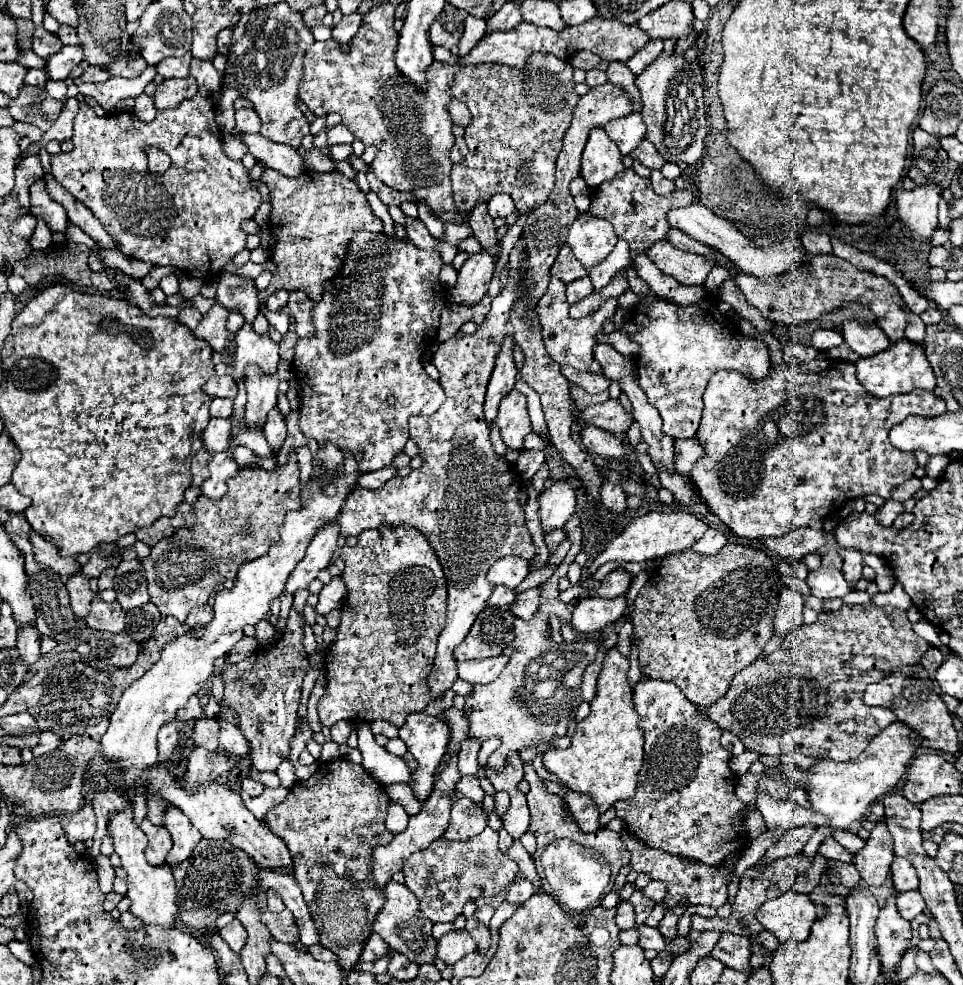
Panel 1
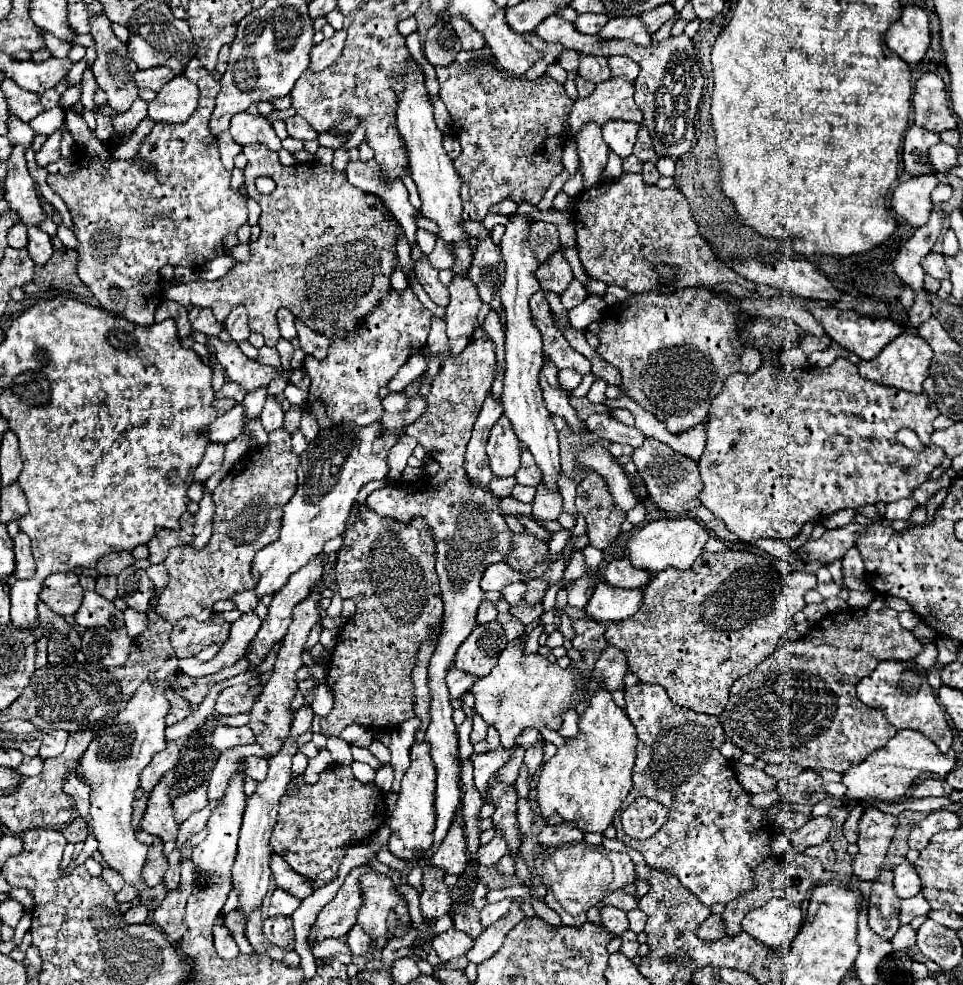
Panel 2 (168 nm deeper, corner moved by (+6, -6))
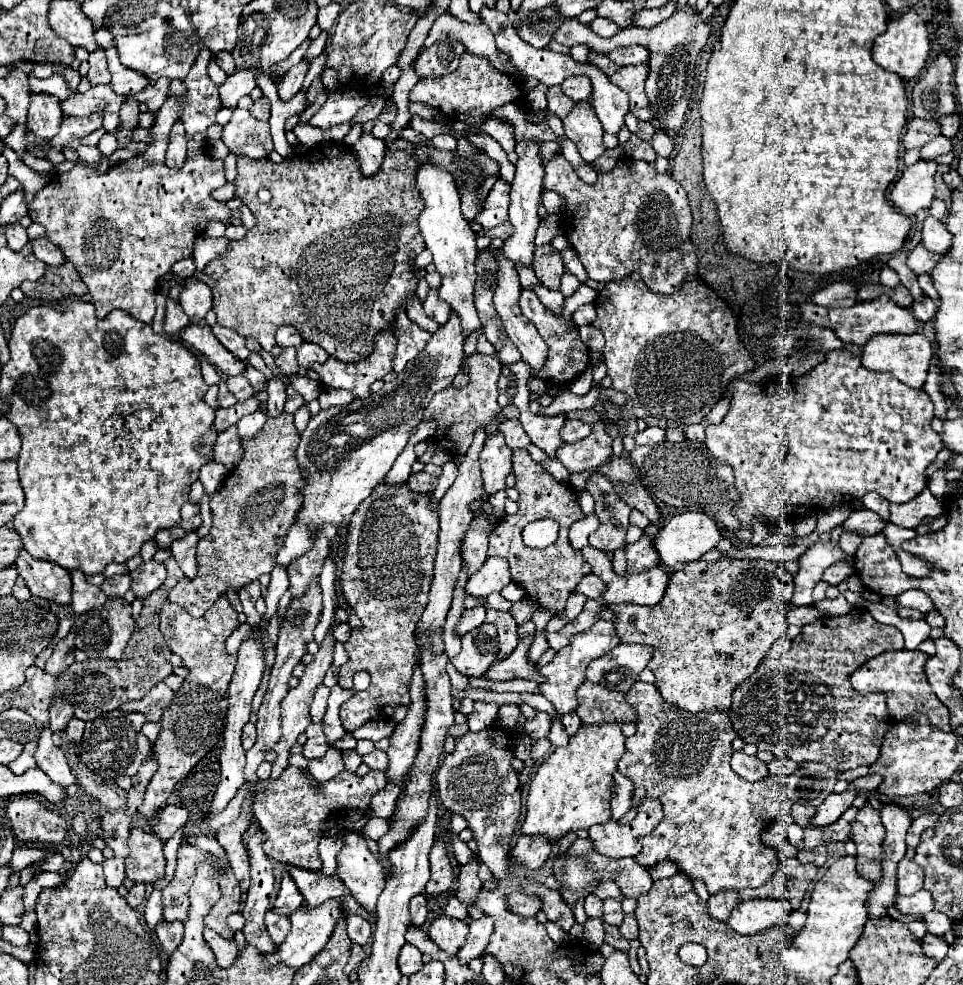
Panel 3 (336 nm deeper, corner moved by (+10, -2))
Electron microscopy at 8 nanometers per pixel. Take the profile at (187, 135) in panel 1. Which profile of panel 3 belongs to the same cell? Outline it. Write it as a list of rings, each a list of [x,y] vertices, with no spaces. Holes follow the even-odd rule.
[[[202,50],[186,78],[182,78],[186,86],[186,94],[180,98],[168,98],[164,106],[156,114],[156,124],[150,128],[152,142],[142,156],[130,158],[130,164],[116,164],[106,174],[88,170],[86,166],[76,166],[66,174],[54,176],[54,180],[42,188],[32,204],[30,218],[38,222],[46,230],[46,238],[64,250],[66,258],[76,266],[82,282],[88,286],[88,294],[96,306],[96,316],[106,318],[112,310],[124,310],[132,318],[152,324],[156,312],[155,294],[160,279],[172,268],[174,262],[192,256],[194,240],[206,230],[210,220],[220,220],[228,224],[230,210],[224,202],[216,202],[210,198],[210,192],[224,186],[224,162],[214,160],[204,152],[206,130],[214,124],[216,112],[222,108],[218,88],[208,76],[208,62],[212,60],[210,50]],[[176,120],[182,120],[186,126],[188,138],[188,158],[180,170],[172,170],[166,166],[164,156],[168,148],[168,134]]]

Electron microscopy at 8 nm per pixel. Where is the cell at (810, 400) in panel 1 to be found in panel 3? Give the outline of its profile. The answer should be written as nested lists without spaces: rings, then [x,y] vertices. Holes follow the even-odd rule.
[[[848,350],[830,352],[828,358],[822,364],[818,364],[810,374],[804,374],[802,378],[788,376],[788,378],[784,378],[780,382],[770,382],[770,384],[752,384],[752,382],[746,382],[742,378],[734,378],[730,384],[732,384],[732,388],[730,388],[730,392],[732,392],[732,408],[724,416],[724,420],[720,424],[706,428],[706,446],[720,462],[726,462],[726,464],[730,464],[734,468],[736,486],[738,486],[738,492],[740,492],[740,502],[738,502],[736,514],[738,514],[738,520],[742,522],[744,528],[752,528],[754,516],[760,518],[762,522],[766,522],[770,518],[798,518],[798,516],[802,516],[806,512],[826,510],[830,506],[834,506],[836,502],[842,504],[842,502],[846,502],[846,496],[850,496],[850,500],[860,500],[868,492],[878,492],[888,502],[904,504],[904,502],[916,498],[926,488],[926,480],[928,478],[926,478],[924,470],[928,468],[928,464],[932,464],[936,460],[936,454],[944,448],[942,438],[930,426],[930,422],[934,418],[930,396],[924,390],[914,390],[914,388],[898,382],[890,374],[866,370],[862,366],[862,358],[854,356]]]

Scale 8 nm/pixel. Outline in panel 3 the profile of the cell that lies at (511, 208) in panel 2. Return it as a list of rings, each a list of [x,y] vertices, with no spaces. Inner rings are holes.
[[[498,180],[488,194],[486,204],[476,214],[476,222],[482,228],[496,228],[508,220],[508,204],[510,204],[510,184],[506,180]]]

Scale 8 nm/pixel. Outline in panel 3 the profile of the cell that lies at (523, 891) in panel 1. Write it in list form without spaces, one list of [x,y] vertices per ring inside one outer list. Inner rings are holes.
[[[482,916],[480,920],[474,920],[470,922],[470,932],[466,936],[466,944],[458,950],[458,960],[462,964],[468,964],[470,960],[474,958],[480,958],[488,946],[488,940],[490,940],[490,934],[494,930],[494,920],[492,918],[486,918]]]

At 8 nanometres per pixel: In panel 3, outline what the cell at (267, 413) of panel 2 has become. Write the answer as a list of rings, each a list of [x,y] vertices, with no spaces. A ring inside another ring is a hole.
[[[272,378],[268,382],[268,414],[280,416],[284,412],[284,404],[286,404],[286,386],[282,380]]]

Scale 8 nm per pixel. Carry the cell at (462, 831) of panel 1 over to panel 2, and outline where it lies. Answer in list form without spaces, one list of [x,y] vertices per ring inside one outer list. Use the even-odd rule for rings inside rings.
[[[454,822],[442,840],[438,852],[430,858],[432,866],[444,868],[448,874],[462,874],[466,870],[466,836],[462,824]]]

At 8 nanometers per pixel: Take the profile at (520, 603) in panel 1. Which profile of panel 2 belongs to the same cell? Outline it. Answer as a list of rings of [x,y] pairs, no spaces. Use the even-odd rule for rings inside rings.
[[[506,600],[496,602],[496,610],[498,610],[498,622],[502,624],[508,640],[514,640],[514,638],[518,638],[518,636],[524,634],[526,626],[510,612],[510,604]]]

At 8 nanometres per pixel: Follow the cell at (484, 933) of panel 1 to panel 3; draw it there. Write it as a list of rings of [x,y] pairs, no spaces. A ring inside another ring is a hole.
[[[474,856],[466,866],[460,868],[460,878],[458,878],[458,892],[456,896],[466,904],[470,906],[470,902],[474,900],[474,896],[478,896],[478,888],[480,888],[480,882],[478,882],[478,858]]]

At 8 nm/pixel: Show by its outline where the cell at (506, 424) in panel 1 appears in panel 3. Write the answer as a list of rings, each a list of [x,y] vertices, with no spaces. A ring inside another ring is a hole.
[[[500,432],[486,440],[484,450],[480,452],[480,470],[486,496],[506,488],[506,476],[512,470],[512,450],[506,446]]]

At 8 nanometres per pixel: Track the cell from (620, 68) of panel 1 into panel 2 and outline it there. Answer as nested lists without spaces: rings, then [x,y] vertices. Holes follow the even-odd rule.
[[[610,56],[608,64],[610,64],[612,78],[626,78],[628,82],[634,82],[638,78],[640,66],[628,56]]]

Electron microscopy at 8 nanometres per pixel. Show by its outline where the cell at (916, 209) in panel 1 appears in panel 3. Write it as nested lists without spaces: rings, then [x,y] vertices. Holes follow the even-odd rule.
[[[918,160],[914,166],[904,168],[900,180],[890,190],[892,204],[906,216],[914,216],[922,208],[930,208],[934,198],[934,160]]]

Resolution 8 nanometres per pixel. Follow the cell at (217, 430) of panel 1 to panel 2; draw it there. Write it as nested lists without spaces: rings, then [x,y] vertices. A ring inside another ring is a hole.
[[[238,404],[230,412],[216,418],[208,430],[210,442],[212,444],[228,444],[234,438],[238,438],[242,432],[242,416],[244,416],[244,408]]]

